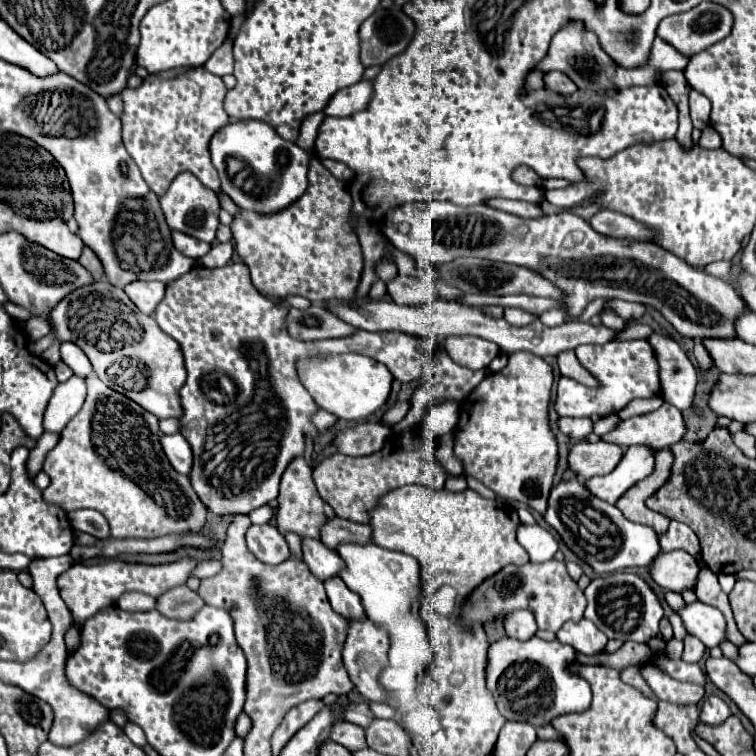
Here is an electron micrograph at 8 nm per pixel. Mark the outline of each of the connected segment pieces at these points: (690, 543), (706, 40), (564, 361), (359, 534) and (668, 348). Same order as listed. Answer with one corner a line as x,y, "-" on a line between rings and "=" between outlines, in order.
671,521
667,533
665,533
665,535
659,535
659,543
661,543
661,549
663,549
663,551
683,549
683,551
691,553
693,557
697,557
697,561
701,559
699,539
697,539
697,535
695,535
685,523
=
707,1
707,3
699,3
695,9
691,9
691,11
687,11
687,13
679,13
679,15
665,17
665,19
659,23
659,27
657,27
657,35
659,35
663,41
671,43
671,45
673,45
675,49
679,49
681,53
685,53
685,55
691,57
691,55
695,55
695,53
707,49
709,45
713,45
713,43
725,39
725,37
729,35
731,27
733,27
733,15
731,15
731,11
725,9
725,7
719,5
719,3
=
567,349
567,353
559,353
557,363
559,363
561,375
567,375
587,387
597,387
595,377
591,377
591,373
587,373
587,369
583,369
583,365
579,365
579,359
575,357
573,349
=
335,517
335,519
327,521
327,525
323,527
321,543
323,543
325,547
333,549
333,551
337,551
337,547
339,547
341,543
367,545
367,543
371,543
371,527
=
653,333
647,339
655,349
661,367
661,397
675,405
677,409
685,411
693,405
695,385
697,385
697,371
685,351
677,345
675,339
669,335

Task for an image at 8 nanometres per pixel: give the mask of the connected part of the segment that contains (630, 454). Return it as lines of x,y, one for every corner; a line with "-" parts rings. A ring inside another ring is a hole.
631,445
619,465
603,477
591,477
585,481
587,489
605,499
607,503
617,503
617,499
655,471
655,449
643,449
643,445

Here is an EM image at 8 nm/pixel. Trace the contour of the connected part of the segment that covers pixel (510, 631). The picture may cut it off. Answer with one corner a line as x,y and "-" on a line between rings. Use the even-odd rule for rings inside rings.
529,609
523,611
515,611
505,619
505,631
509,637
519,639
519,641
527,641
531,637
535,637
537,633
537,625
533,619
533,613

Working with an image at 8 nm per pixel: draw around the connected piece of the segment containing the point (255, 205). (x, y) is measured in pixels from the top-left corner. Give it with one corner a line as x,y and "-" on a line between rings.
239,119
223,125
209,145
211,161
219,173
221,189
237,207
255,213
275,213
299,199
307,189
307,171
311,153
285,141
267,121

